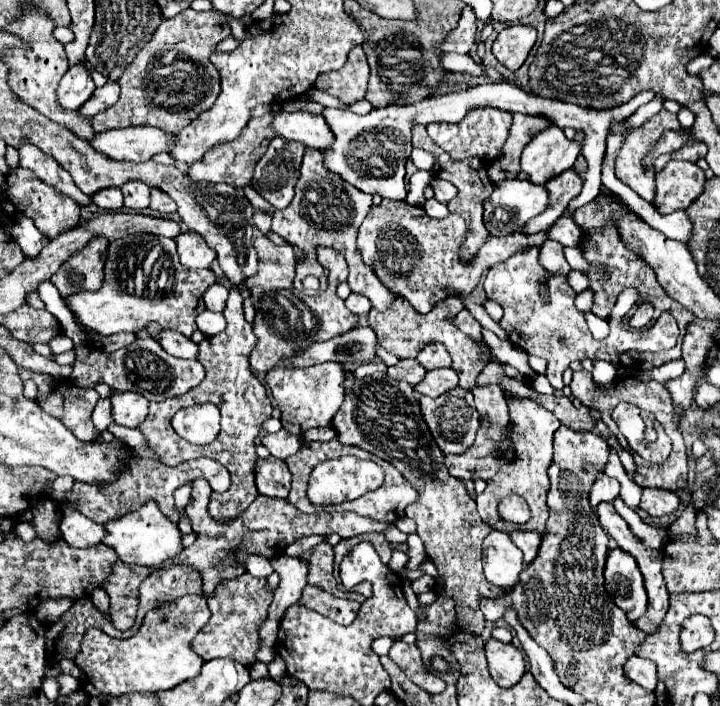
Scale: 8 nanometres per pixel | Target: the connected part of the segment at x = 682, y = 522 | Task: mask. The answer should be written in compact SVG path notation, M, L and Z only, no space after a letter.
M691 499L685 507L685 511L681 513L681 517L677 517L671 527L669 527L669 539L674 539L681 533L691 533L695 531L695 517L697 517L697 509L695 509L695 501Z

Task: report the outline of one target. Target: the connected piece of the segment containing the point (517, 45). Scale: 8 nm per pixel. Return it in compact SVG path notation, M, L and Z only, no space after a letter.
M533 25L507 27L493 41L493 55L509 71L517 71L525 63L531 47L535 45L535 39L537 29Z

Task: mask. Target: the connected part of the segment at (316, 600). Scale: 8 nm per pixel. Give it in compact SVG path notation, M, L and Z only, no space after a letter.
M307 585L301 599L299 599L301 605L329 617L331 621L335 623L341 623L341 625L349 625L353 623L357 611L359 611L359 603L357 601L351 601L351 599L339 599L331 593L325 593L321 591L319 587L315 585Z

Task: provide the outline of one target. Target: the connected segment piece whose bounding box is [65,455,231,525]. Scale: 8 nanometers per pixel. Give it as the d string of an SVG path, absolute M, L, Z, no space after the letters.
M139 457L139 459L133 459L129 463L129 467L121 473L121 477L115 481L115 483L81 483L81 481L75 481L73 485L73 491L67 495L65 503L71 501L71 503L77 503L77 509L89 517L91 521L95 523L109 523L113 519L121 519L137 509L141 509L147 501L155 501L157 507L171 519L171 521L179 521L179 511L175 509L173 505L173 493L177 487L185 485L185 483L191 483L193 479L197 477L205 477L211 485L213 491L217 493L223 493L229 485L231 485L231 477L229 477L229 471L219 463L219 461L213 461L213 459L193 459L193 461L187 461L187 463L181 463L177 467L167 467L165 463L161 463L159 459L155 457Z

